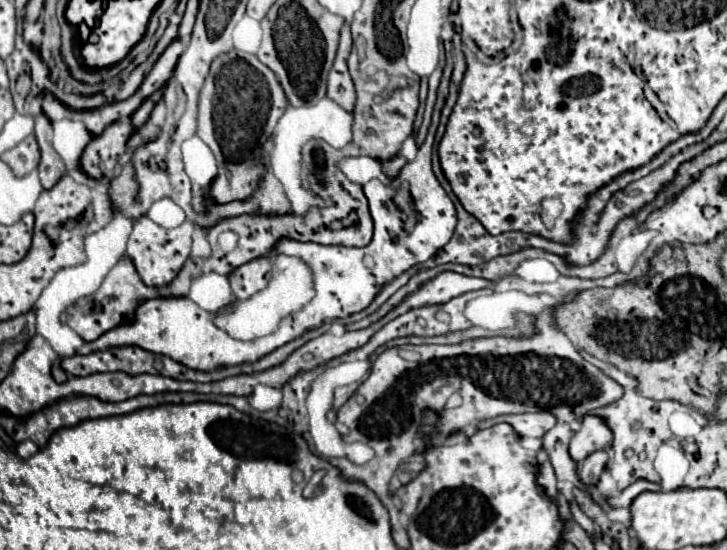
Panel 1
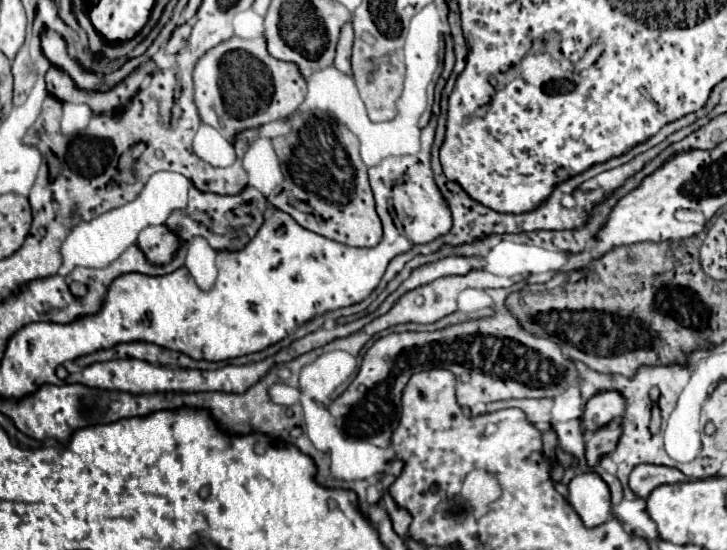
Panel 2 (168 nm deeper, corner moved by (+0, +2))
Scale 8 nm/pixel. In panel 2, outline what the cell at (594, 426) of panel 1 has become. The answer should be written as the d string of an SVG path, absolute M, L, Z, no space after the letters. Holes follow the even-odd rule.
M610 390L610 392L594 394L586 402L586 408L584 408L584 414L582 414L584 430L594 432L594 430L610 424L612 420L616 420L618 416L624 414L624 408L626 408L626 402L622 400L620 392Z

